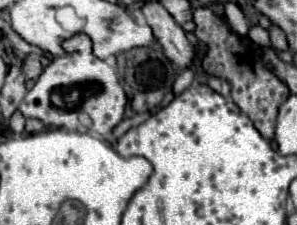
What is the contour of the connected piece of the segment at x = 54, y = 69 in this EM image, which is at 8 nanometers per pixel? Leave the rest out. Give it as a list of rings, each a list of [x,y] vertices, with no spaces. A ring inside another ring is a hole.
[[[72,37],[66,41],[66,55],[52,59],[20,105],[24,117],[34,117],[50,127],[62,127],[68,131],[82,133],[82,125],[88,125],[86,119],[90,119],[88,129],[98,137],[106,137],[122,121],[124,109],[126,95],[118,75],[106,61],[94,57],[88,37]],[[72,91],[80,93],[80,101],[66,103]]]

